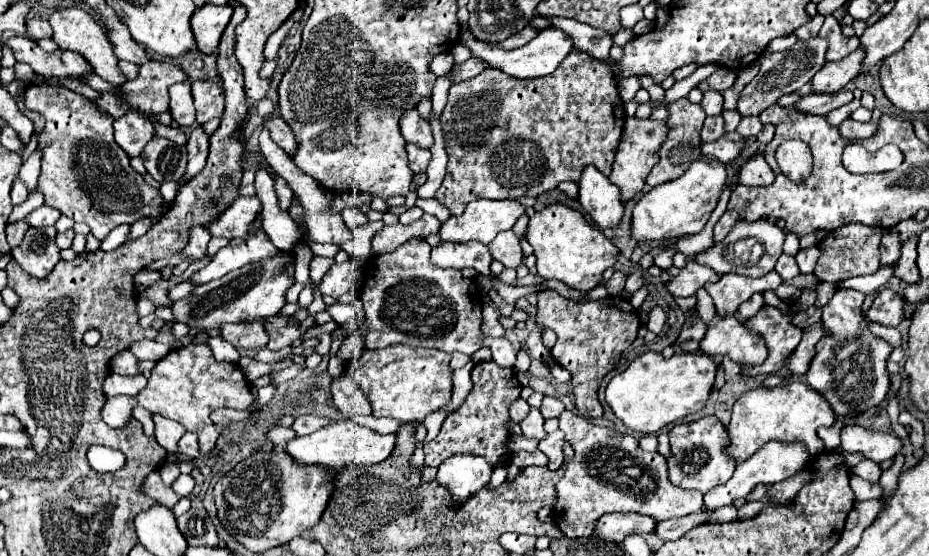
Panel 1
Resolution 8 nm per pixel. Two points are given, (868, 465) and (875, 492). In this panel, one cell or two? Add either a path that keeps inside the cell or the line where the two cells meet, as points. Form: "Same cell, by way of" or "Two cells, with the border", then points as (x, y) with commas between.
Two cells, with the border (853, 474), (860, 476), (861, 478), (863, 478), (863, 480), (867, 480), (867, 482), (872, 482), (873, 484), (879, 483)

